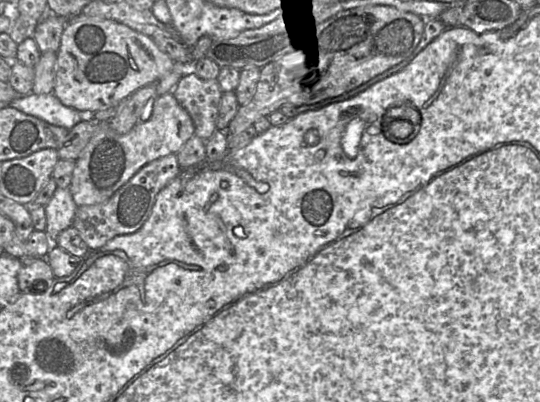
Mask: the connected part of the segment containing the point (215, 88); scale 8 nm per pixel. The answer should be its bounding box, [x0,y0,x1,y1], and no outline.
[172,70,223,140]

